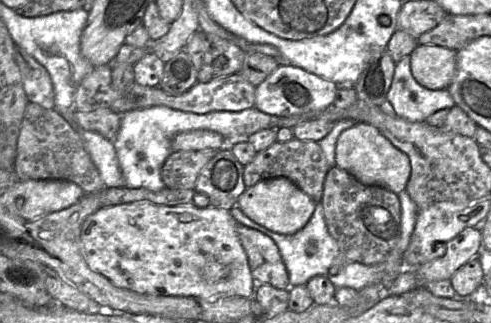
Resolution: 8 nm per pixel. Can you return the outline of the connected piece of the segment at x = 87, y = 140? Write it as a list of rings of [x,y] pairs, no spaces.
[[[56,109],[56,110],[59,111],[61,115],[67,120],[67,122],[70,123],[78,131],[83,141],[85,149],[89,153],[91,160],[96,166],[101,176],[101,179],[103,180],[104,186],[106,188],[125,186],[124,178],[119,165],[119,160],[117,157],[113,140],[107,139],[96,132],[84,130],[77,126],[73,118],[73,114],[76,111],[75,109]]]

